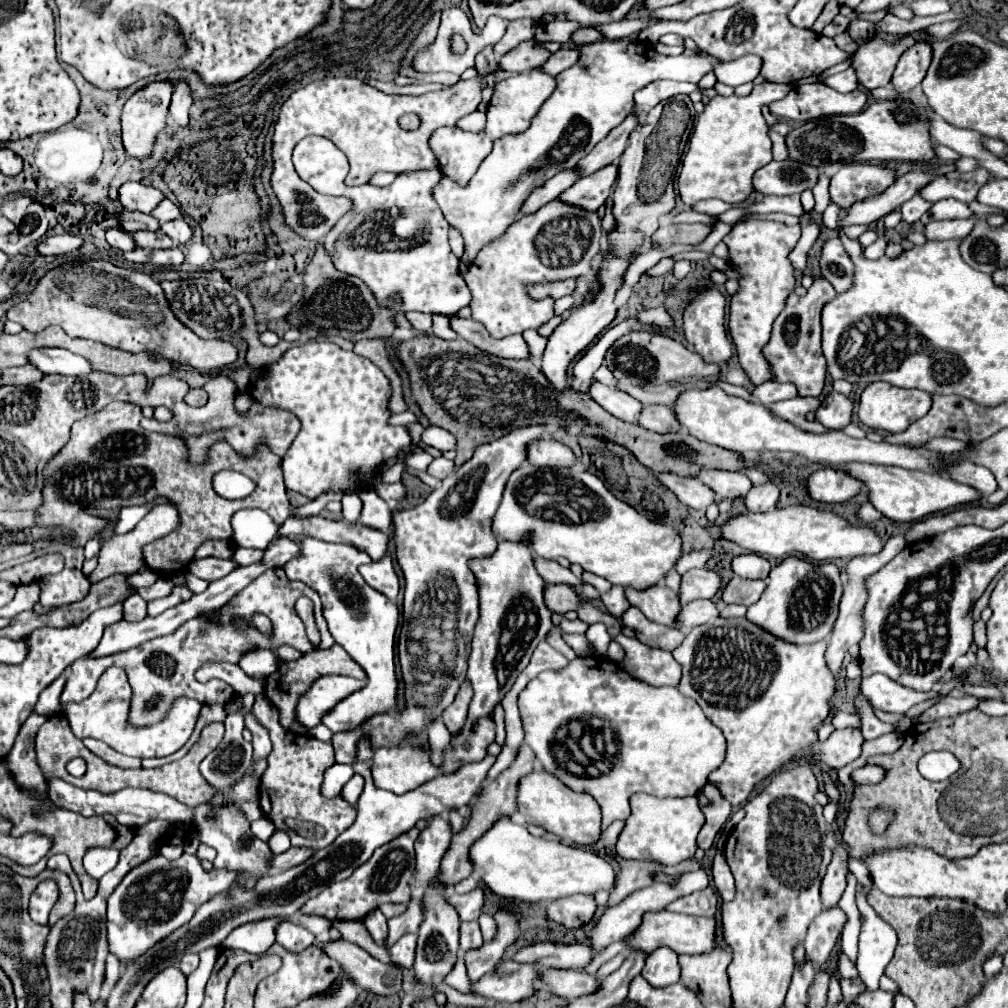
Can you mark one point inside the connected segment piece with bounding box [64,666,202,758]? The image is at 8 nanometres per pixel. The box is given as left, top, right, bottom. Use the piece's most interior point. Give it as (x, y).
(103, 715)

